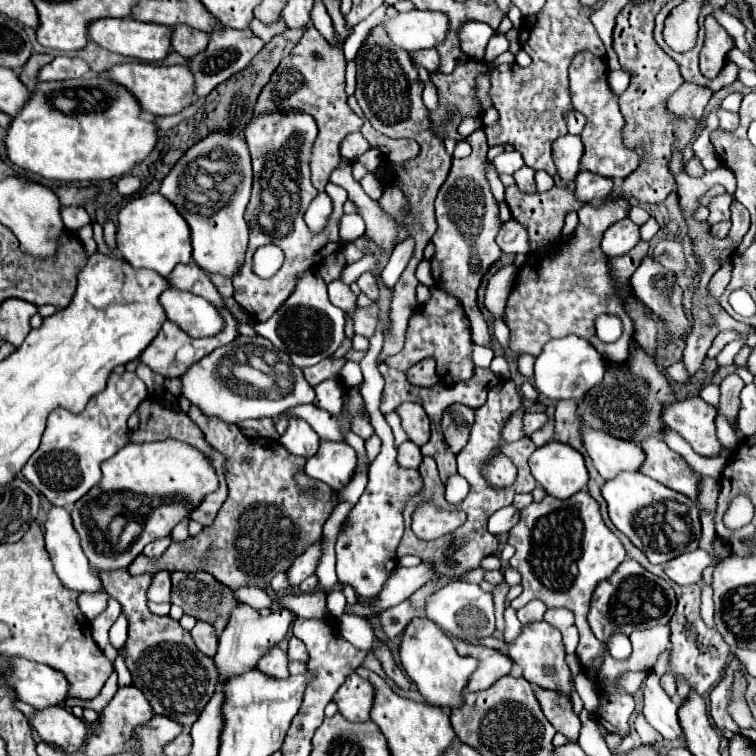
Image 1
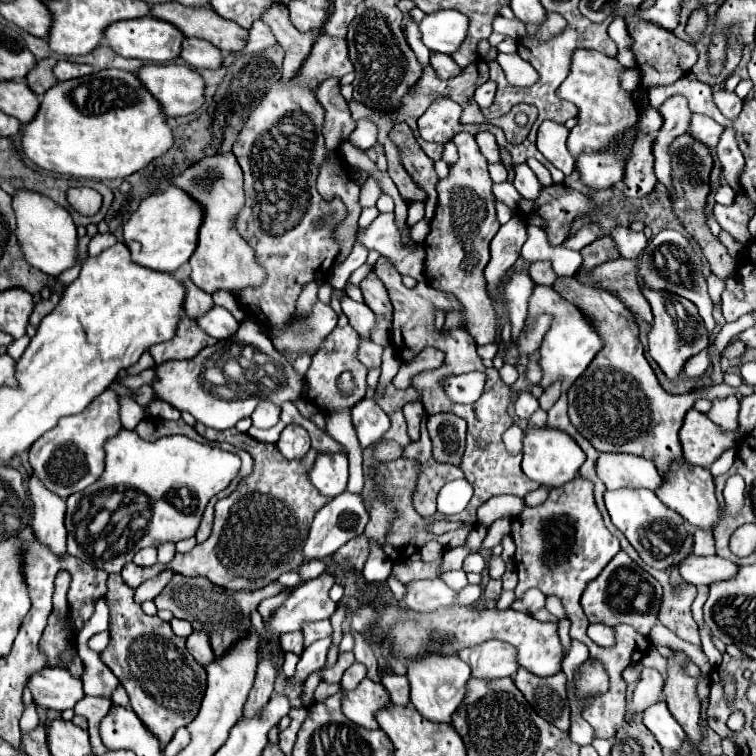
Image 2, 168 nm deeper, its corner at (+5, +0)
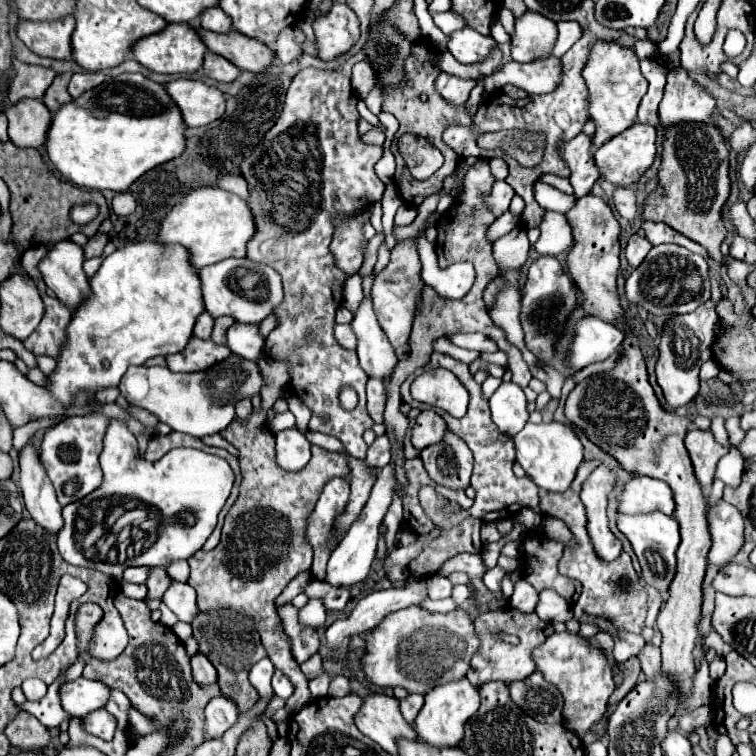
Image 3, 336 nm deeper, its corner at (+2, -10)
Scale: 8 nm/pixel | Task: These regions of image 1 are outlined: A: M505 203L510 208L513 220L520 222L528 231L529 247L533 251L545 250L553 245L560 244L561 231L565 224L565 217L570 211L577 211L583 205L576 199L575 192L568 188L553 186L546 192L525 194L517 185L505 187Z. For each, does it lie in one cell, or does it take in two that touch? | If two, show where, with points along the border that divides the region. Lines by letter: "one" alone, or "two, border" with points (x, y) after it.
A: one

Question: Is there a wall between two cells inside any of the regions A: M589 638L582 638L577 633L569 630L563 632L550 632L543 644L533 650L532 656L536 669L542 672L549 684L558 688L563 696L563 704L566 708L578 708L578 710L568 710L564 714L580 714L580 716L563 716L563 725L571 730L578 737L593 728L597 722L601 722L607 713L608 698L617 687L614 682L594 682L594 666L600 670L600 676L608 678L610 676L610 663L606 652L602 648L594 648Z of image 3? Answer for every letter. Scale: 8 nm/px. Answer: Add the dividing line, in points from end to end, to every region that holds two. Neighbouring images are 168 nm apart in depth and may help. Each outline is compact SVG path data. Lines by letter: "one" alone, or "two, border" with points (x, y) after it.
A: one

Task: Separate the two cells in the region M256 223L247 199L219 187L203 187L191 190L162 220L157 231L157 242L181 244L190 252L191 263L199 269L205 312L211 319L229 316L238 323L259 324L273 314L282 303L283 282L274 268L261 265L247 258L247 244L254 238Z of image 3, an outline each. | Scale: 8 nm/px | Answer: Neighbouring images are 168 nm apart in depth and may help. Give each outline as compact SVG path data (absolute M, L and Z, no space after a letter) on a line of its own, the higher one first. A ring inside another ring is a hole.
M219 187L191 190L162 220L157 242L181 244L190 252L191 263L201 269L229 258L246 258L247 244L254 238L256 223L247 199Z
M229 258L199 269L205 312L211 319L229 316L238 323L259 324L282 303L283 282L274 268L246 258Z

